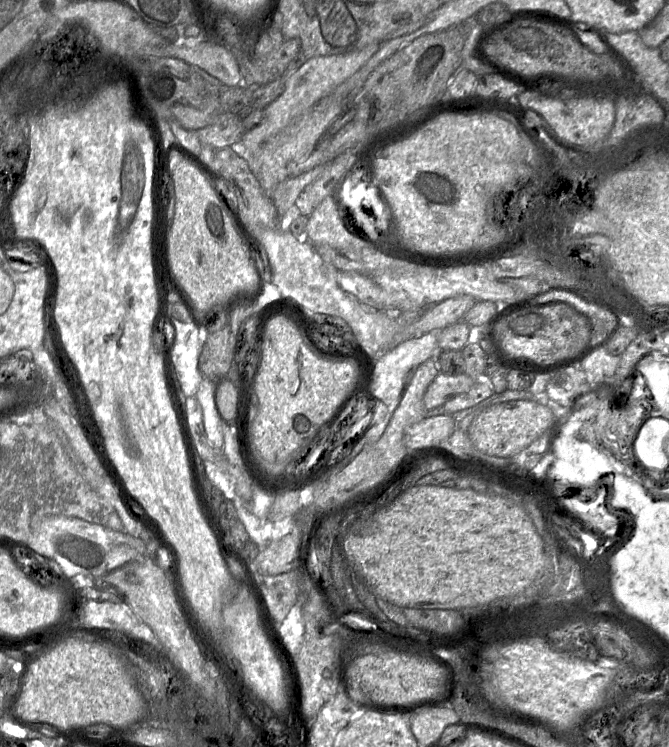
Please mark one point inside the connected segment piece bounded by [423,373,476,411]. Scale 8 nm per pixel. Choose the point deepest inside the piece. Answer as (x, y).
(444, 387)

